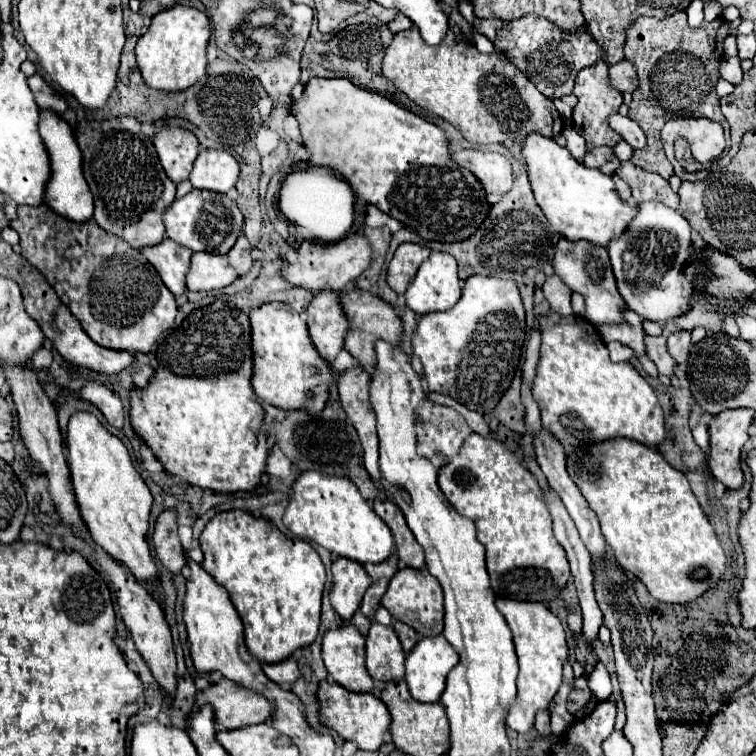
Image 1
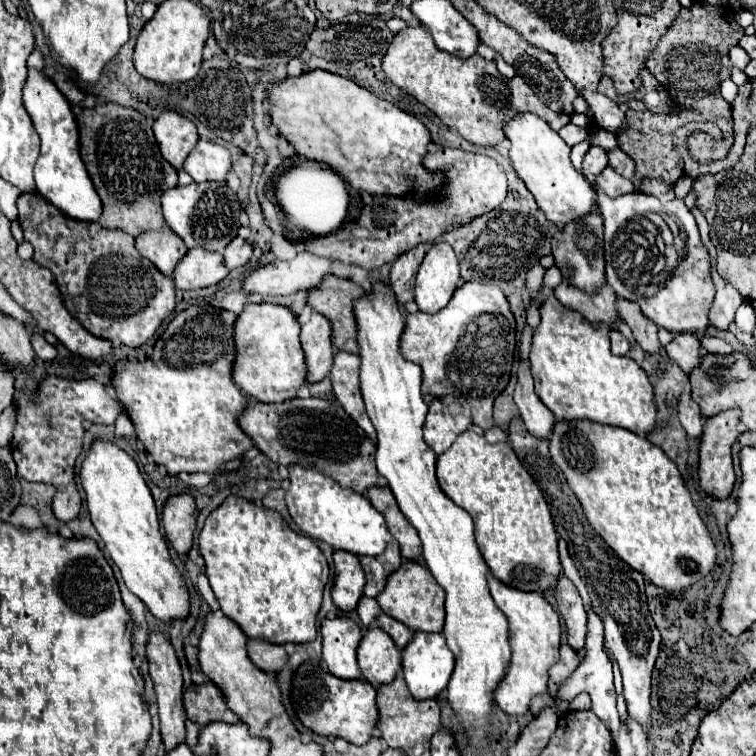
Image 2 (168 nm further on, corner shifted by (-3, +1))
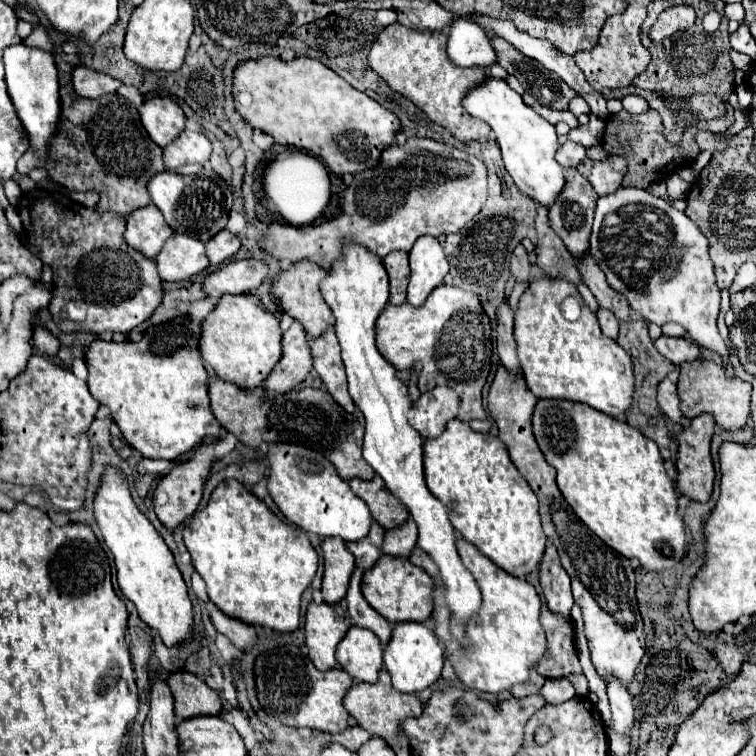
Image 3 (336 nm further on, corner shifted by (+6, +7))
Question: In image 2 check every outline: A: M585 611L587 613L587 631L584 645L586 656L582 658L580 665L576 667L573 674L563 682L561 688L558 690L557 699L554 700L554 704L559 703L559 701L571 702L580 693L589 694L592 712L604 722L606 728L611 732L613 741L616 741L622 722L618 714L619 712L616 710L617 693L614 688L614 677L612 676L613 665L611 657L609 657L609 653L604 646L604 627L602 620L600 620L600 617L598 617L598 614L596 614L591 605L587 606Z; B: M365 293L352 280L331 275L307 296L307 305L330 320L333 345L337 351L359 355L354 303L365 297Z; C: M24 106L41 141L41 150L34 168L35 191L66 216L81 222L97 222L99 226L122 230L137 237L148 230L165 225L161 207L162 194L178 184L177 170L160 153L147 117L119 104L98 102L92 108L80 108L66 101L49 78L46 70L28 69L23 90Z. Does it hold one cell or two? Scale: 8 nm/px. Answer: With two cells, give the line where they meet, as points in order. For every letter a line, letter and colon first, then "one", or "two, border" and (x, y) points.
A: one
B: one
C: two, border (71, 107), (70, 109), (77, 125), (80, 157), (102, 206), (102, 211), (97, 220)

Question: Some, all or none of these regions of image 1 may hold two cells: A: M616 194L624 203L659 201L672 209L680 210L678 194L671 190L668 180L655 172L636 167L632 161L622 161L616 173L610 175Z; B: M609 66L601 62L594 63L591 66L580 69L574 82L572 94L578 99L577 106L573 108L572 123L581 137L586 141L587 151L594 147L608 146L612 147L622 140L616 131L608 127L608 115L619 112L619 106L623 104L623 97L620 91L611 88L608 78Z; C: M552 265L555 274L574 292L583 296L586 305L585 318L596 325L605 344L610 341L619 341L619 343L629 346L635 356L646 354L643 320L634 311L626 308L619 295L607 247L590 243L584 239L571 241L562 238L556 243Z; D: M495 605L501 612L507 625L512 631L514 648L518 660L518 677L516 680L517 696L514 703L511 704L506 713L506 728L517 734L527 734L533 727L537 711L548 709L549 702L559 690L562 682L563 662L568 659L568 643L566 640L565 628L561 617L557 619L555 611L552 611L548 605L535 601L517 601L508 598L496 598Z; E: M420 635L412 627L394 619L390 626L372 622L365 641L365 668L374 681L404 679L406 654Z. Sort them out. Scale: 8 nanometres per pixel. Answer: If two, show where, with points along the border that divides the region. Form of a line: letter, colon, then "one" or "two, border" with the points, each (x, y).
A: two, border (615, 174), (627, 184), (633, 202)
B: one
C: two, border (626, 309), (621, 312), (621, 318), (618, 322), (602, 323), (596, 326)
D: one
E: two, border (390, 625), (398, 639), (399, 645), (406, 653)

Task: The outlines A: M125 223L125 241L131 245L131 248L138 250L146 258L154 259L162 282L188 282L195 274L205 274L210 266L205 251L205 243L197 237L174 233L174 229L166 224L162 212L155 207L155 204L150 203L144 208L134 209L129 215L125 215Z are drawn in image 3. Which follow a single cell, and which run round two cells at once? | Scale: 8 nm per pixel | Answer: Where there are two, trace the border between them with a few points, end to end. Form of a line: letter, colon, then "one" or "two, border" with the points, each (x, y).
A: two, border (174, 234), (164, 243), (154, 258)

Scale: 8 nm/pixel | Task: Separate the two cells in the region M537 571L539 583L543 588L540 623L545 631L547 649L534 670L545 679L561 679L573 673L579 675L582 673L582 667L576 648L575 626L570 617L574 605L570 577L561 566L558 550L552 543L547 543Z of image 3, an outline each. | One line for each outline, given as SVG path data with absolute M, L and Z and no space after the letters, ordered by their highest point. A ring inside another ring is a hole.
M547 543L537 571L543 588L541 598L549 610L557 615L570 616L574 605L570 577L561 566L558 550L552 543Z
M542 601L540 623L545 631L547 649L534 670L545 679L561 679L571 674L581 674L575 639L575 626L570 616L551 612Z

